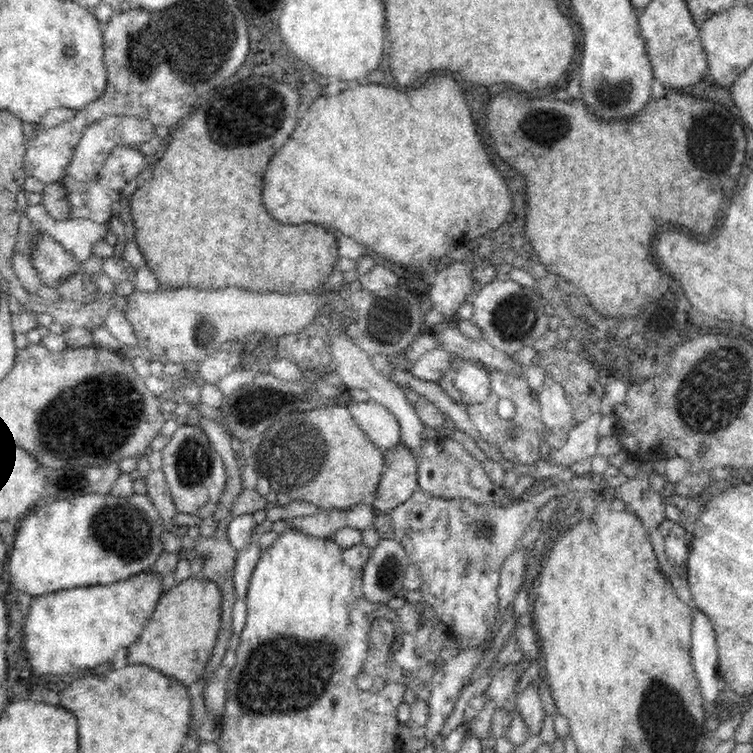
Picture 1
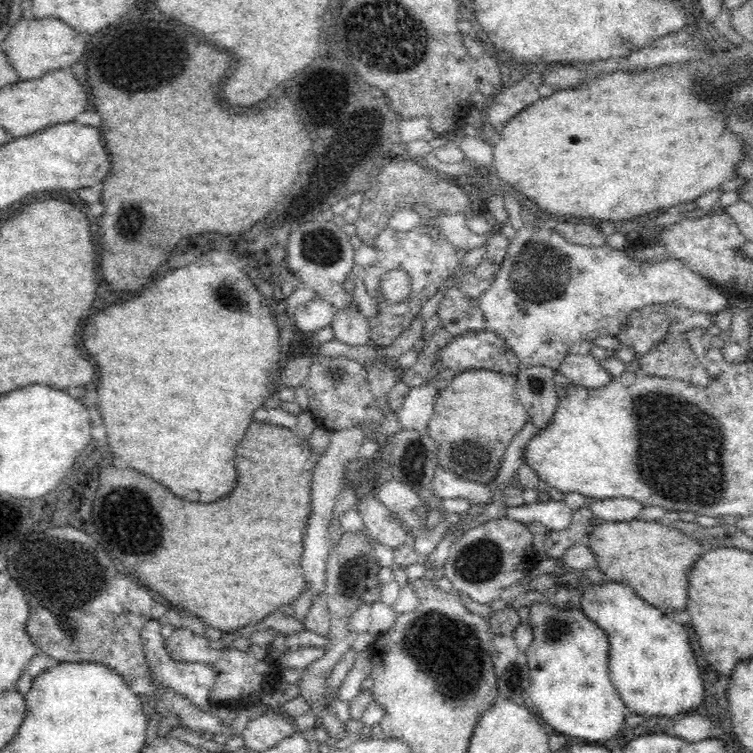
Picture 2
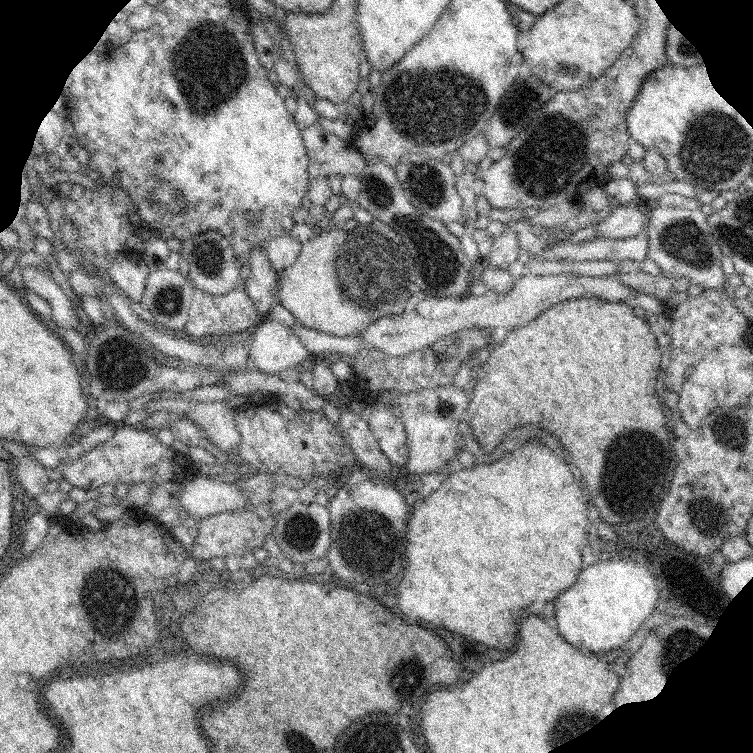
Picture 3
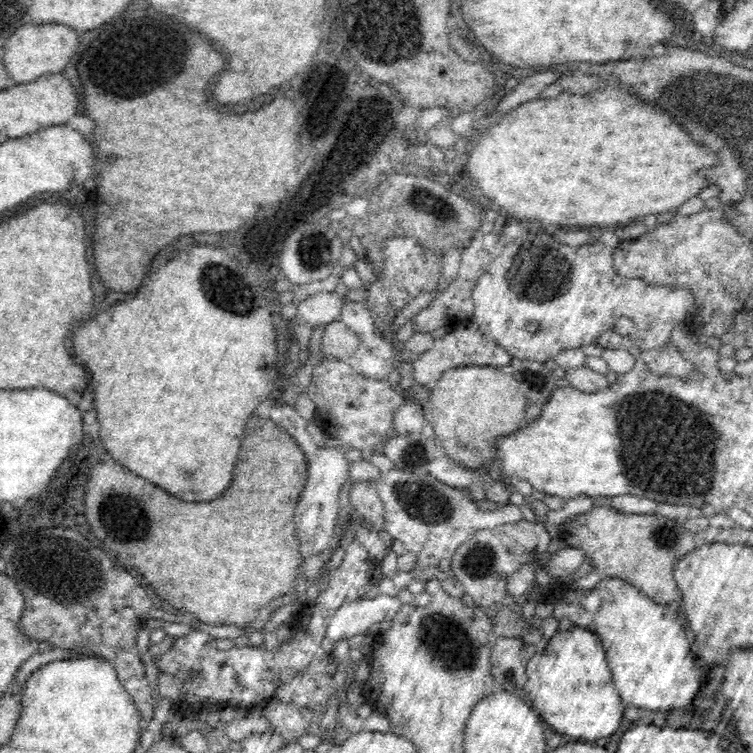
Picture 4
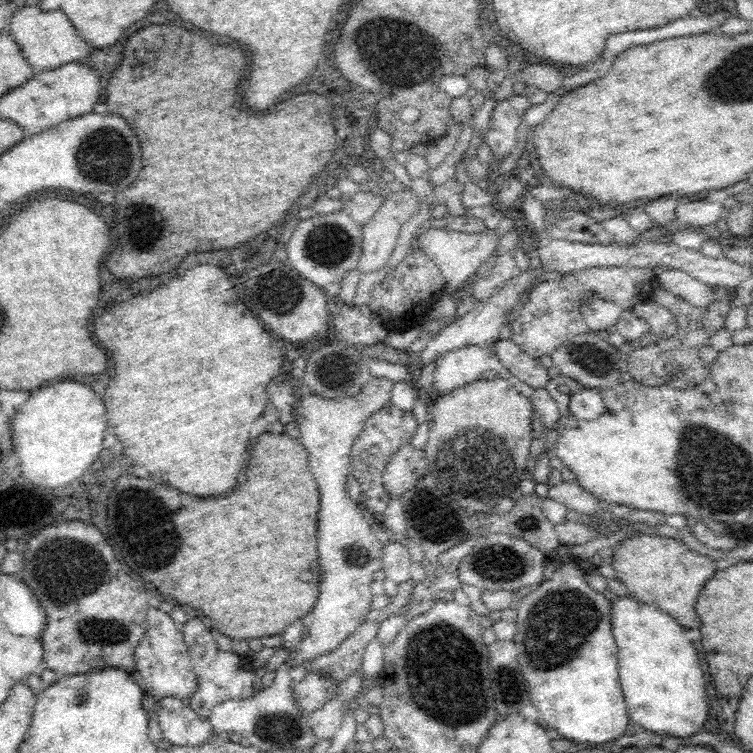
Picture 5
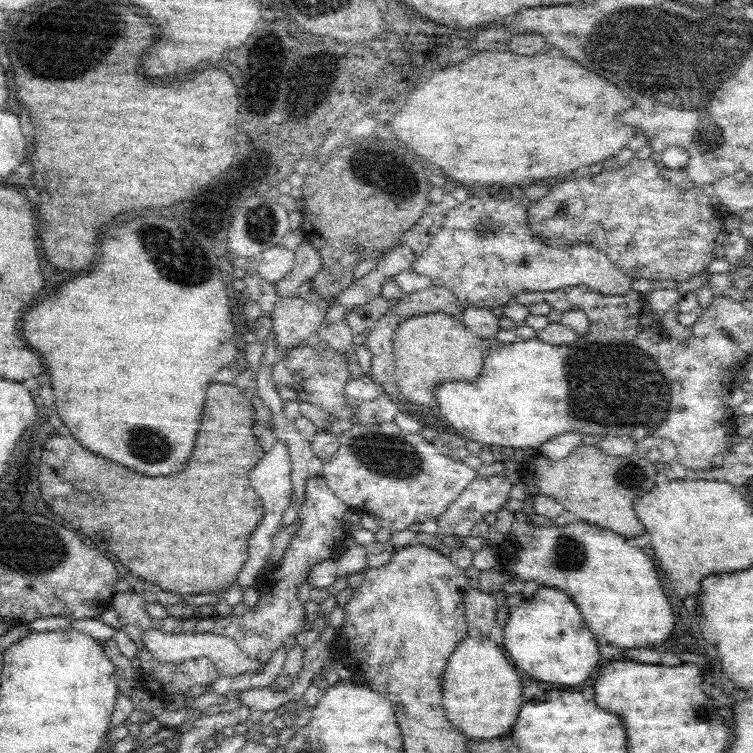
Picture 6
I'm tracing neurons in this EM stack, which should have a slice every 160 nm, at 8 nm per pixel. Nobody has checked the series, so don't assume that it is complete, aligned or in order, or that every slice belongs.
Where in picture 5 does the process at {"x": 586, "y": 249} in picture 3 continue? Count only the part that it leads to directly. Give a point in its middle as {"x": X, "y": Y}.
{"x": 314, "y": 691}

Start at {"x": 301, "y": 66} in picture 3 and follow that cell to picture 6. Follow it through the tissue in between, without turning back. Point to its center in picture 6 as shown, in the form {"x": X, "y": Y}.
{"x": 594, "y": 487}

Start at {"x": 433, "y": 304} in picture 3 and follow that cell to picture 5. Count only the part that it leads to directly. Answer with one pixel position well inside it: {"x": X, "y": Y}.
{"x": 408, "y": 465}

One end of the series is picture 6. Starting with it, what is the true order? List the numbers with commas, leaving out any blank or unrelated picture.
6, 4, 2, 1, 5, 3

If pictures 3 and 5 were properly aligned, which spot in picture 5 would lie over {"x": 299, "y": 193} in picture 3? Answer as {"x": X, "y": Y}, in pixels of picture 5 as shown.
{"x": 582, "y": 467}

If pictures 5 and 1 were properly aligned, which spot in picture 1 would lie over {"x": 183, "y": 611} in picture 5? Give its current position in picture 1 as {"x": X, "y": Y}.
{"x": 156, "y": 157}

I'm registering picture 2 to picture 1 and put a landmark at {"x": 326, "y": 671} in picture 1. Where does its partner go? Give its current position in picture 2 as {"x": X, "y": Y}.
{"x": 689, "y": 420}

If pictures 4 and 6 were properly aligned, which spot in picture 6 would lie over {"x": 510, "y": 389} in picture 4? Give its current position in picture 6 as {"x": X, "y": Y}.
{"x": 469, "y": 343}

